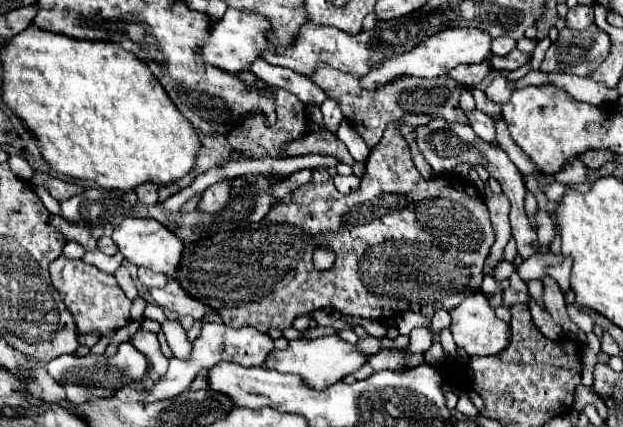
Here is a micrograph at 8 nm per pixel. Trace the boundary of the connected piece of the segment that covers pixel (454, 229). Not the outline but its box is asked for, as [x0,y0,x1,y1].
[178,121,494,333]

